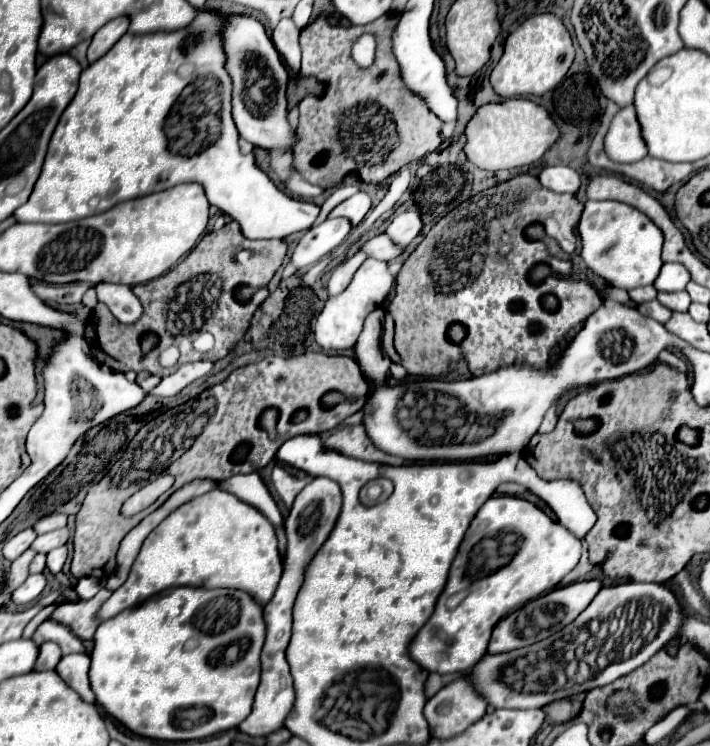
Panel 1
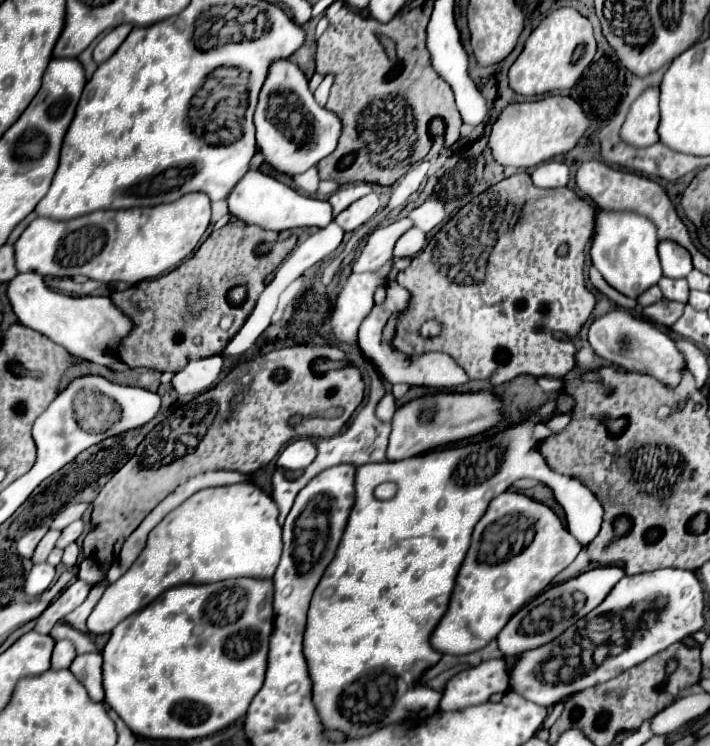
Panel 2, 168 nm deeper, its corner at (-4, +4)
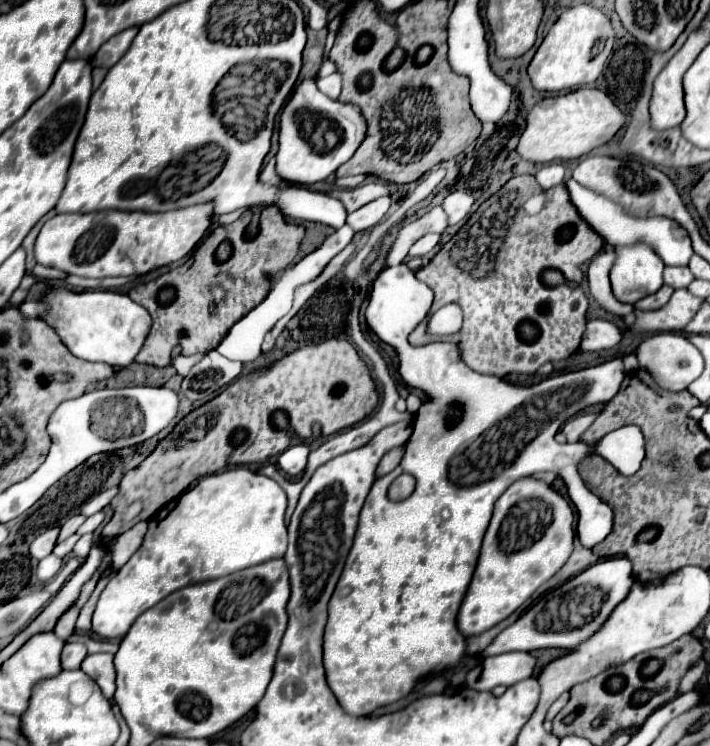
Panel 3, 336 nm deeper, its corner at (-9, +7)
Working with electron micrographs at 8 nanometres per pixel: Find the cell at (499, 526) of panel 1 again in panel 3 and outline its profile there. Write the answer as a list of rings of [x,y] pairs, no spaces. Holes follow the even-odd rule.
[[[517,480],[497,502],[491,524],[483,536],[477,568],[457,614],[457,630],[469,638],[479,636],[509,618],[531,594],[545,584],[573,552],[573,512],[565,498],[545,482]]]

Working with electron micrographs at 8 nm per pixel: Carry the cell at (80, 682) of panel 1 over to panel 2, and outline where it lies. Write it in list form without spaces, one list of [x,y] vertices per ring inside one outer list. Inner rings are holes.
[[[100,653],[78,655],[74,659],[70,671],[86,687],[88,695],[94,701],[104,701],[104,689],[102,689],[102,655]]]

